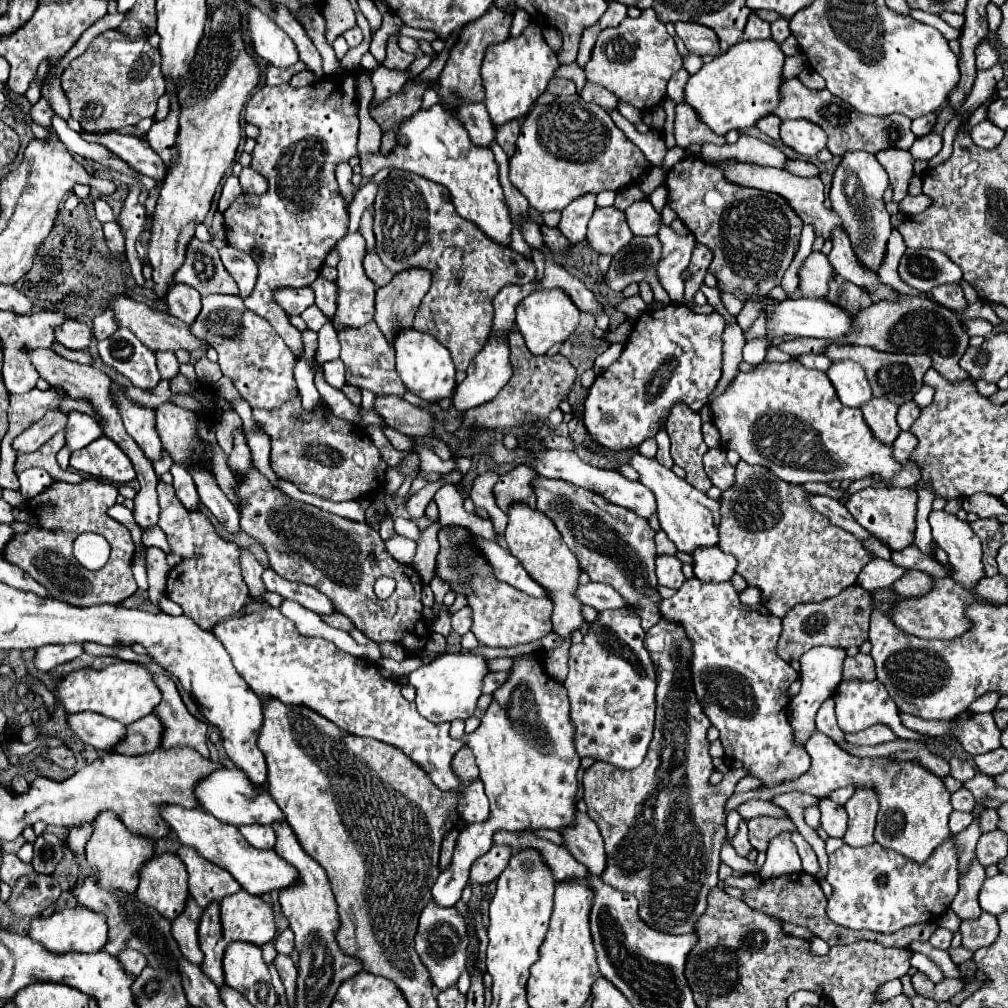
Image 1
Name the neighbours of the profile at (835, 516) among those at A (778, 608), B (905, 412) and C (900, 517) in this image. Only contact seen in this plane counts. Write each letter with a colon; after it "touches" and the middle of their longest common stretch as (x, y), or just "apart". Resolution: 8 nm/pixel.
A: touches (830, 520)
B: apart
C: touches (857, 521)

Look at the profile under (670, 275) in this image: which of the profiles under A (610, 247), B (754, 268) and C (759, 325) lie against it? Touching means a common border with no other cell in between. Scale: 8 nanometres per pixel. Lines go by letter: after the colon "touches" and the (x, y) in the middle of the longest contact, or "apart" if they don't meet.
A: apart
B: touches (693, 236)
C: apart

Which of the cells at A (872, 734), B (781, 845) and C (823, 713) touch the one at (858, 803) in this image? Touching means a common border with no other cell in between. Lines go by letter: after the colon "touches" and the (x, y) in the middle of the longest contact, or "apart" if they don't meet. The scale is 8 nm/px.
A: apart
B: apart
C: apart

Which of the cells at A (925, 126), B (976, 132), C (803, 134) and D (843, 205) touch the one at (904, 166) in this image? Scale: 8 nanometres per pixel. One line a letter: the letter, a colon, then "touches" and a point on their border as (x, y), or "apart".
A: apart
B: apart
C: apart
D: touches (882, 167)

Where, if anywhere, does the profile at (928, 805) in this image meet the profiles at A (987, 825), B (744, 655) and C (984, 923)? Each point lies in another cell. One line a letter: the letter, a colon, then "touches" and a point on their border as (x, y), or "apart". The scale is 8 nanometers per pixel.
A: apart
B: touches (809, 765)
C: apart

